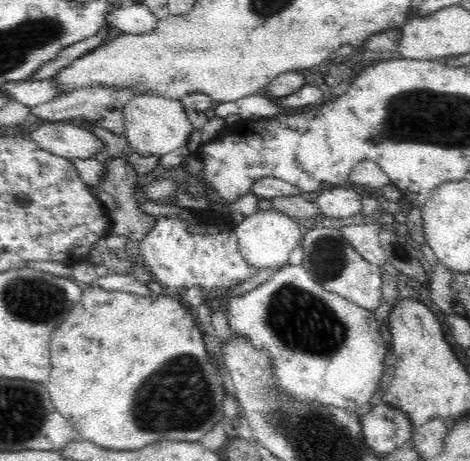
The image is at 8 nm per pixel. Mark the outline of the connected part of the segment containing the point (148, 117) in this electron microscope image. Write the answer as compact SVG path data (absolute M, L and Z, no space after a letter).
M142 93L135 94L134 97L130 98L130 101L126 102L127 105L124 107L124 123L123 128L125 131L125 137L127 138L128 145L133 149L134 152L139 154L148 155L159 155L163 156L168 153L176 151L178 147L186 144L190 134L196 130L192 125L192 122L188 119L182 101L178 99L170 99L168 97L160 97L154 93Z

